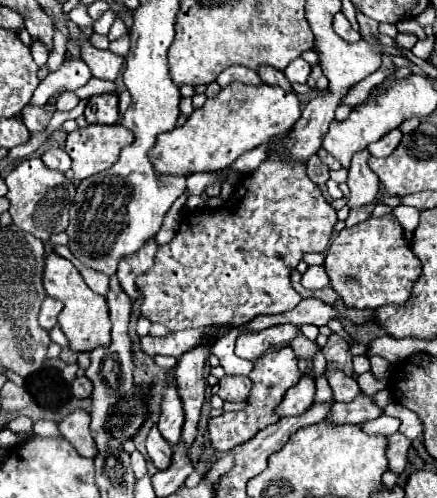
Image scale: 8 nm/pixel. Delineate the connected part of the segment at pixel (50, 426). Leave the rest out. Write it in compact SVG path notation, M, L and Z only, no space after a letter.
M39 420L33 426L33 434L39 436L59 436L57 432L57 424L55 422L49 422L49 420Z

